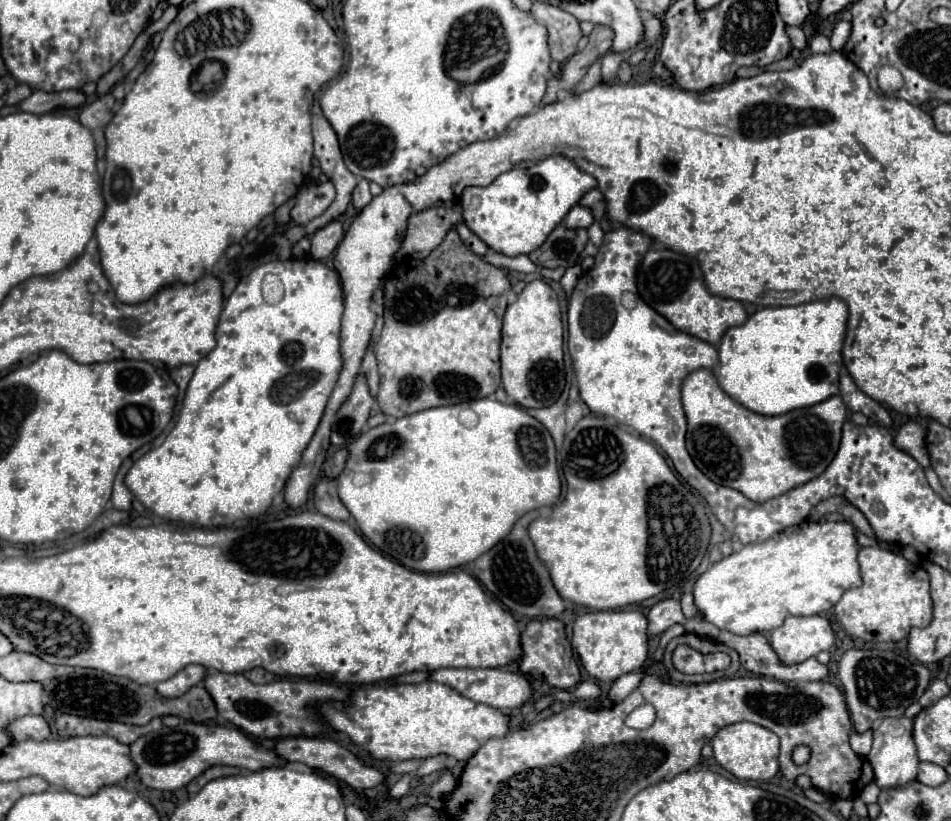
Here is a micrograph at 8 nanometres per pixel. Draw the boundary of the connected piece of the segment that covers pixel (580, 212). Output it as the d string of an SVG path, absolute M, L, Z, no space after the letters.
M581 204L573 206L565 218L567 228L589 228L591 224L593 224L593 212L591 208L583 208Z

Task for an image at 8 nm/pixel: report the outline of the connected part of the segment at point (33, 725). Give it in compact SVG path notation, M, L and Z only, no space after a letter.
M23 716L9 724L9 734L13 740L47 740L51 728L43 716Z

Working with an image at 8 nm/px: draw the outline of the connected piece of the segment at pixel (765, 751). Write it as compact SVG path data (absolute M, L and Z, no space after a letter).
M737 722L725 726L715 734L711 744L713 744L715 760L741 780L769 780L779 770L779 738L777 734L773 734L771 730L759 724Z

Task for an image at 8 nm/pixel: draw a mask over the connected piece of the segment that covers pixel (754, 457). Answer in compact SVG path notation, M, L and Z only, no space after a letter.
M707 368L695 370L685 378L683 410L687 416L687 450L697 468L713 482L735 488L753 502L767 502L819 476L835 458L841 440L841 426L847 416L847 408L839 396L831 396L809 408L791 410L783 416L763 416L751 412L727 396Z

